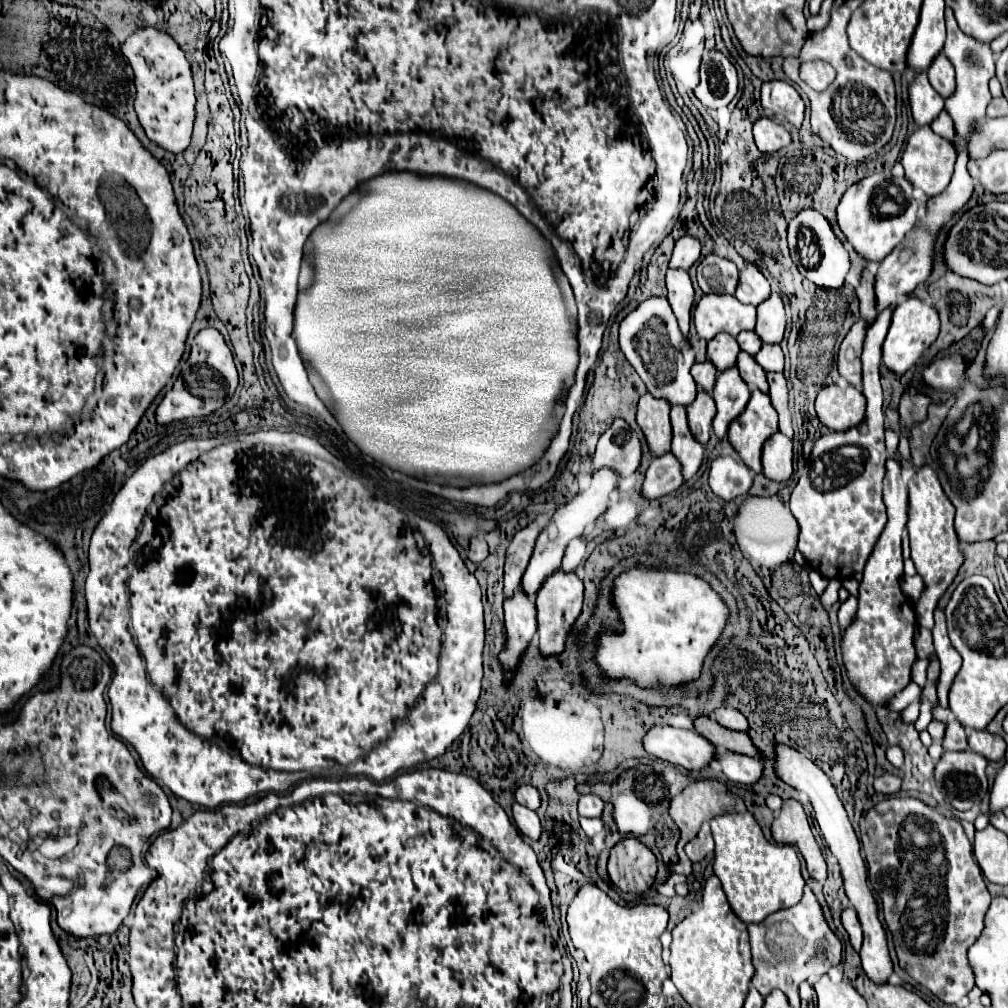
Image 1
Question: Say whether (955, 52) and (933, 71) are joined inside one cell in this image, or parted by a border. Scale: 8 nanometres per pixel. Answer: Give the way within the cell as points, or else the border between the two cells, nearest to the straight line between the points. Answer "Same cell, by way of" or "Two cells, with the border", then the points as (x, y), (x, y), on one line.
Two cells, with the border (943, 53), (955, 68), (956, 81), (956, 89), (953, 96), (945, 99)

